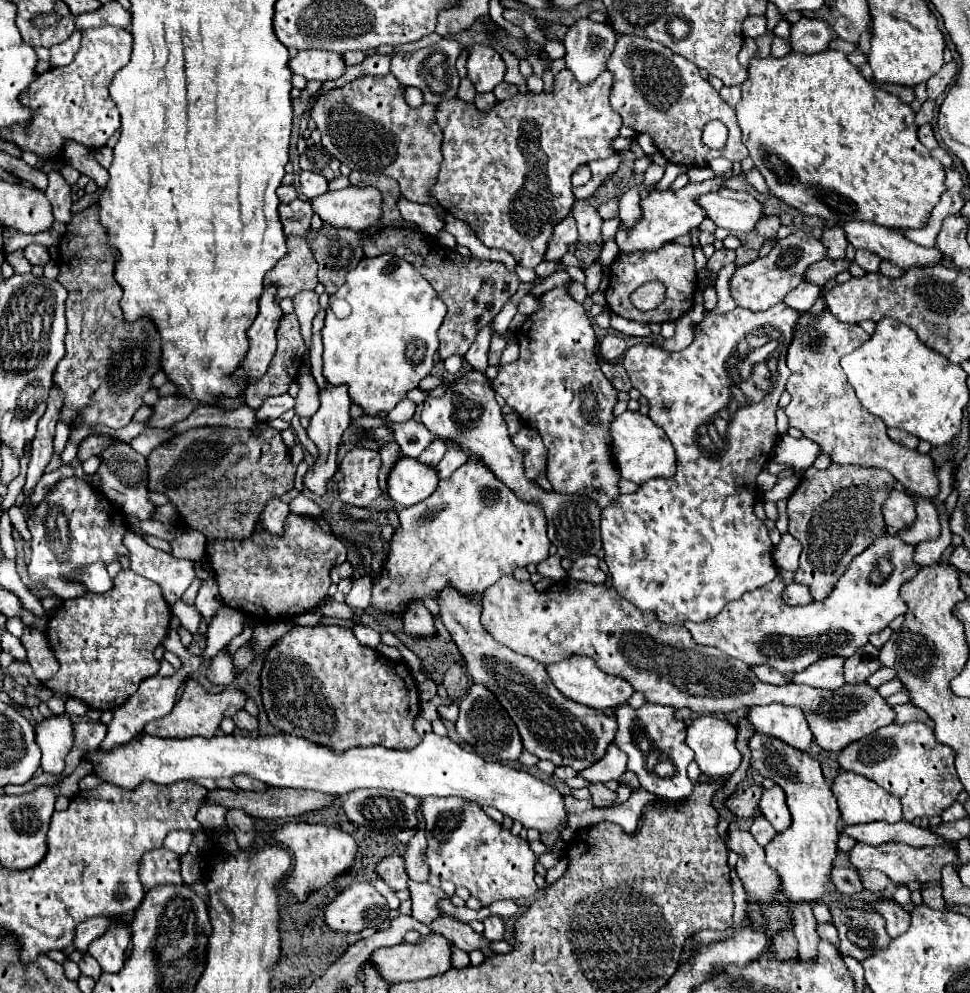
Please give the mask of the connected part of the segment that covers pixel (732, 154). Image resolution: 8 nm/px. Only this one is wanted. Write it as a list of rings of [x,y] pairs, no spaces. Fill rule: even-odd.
[[[617,35],[617,45],[607,67],[613,73],[613,91],[609,97],[611,107],[621,115],[625,127],[635,129],[637,133],[649,133],[669,163],[707,167],[713,157],[727,157],[729,161],[741,161],[747,157],[735,109],[719,97],[719,91],[699,75],[699,69],[693,63],[671,53],[669,47],[635,35]],[[713,119],[719,119],[729,129],[723,149],[711,149],[701,141],[705,123]]]

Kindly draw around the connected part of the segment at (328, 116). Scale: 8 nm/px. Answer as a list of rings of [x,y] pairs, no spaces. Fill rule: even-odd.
[[[391,75],[383,77],[359,77],[339,89],[325,91],[315,107],[313,107],[313,121],[321,133],[323,147],[337,157],[343,165],[353,171],[365,171],[375,175],[387,175],[395,179],[401,187],[401,195],[415,203],[429,203],[433,207],[435,201],[429,197],[431,183],[435,183],[435,175],[441,167],[441,131],[435,123],[435,105],[423,103],[421,107],[411,107],[405,101],[405,87]]]

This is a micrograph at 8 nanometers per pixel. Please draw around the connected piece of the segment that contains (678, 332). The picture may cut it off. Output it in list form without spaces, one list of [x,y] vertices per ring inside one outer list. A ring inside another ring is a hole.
[[[681,315],[677,321],[675,321],[677,329],[675,329],[675,335],[667,341],[663,341],[663,349],[665,351],[681,351],[685,347],[691,345],[693,341],[693,321],[689,315]]]

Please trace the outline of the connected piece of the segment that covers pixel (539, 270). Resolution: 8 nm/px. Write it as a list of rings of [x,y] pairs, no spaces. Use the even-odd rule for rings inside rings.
[[[543,261],[543,263],[539,263],[539,265],[535,267],[535,273],[537,273],[537,277],[547,279],[549,275],[553,275],[553,273],[557,271],[559,265],[561,265],[561,261]]]

